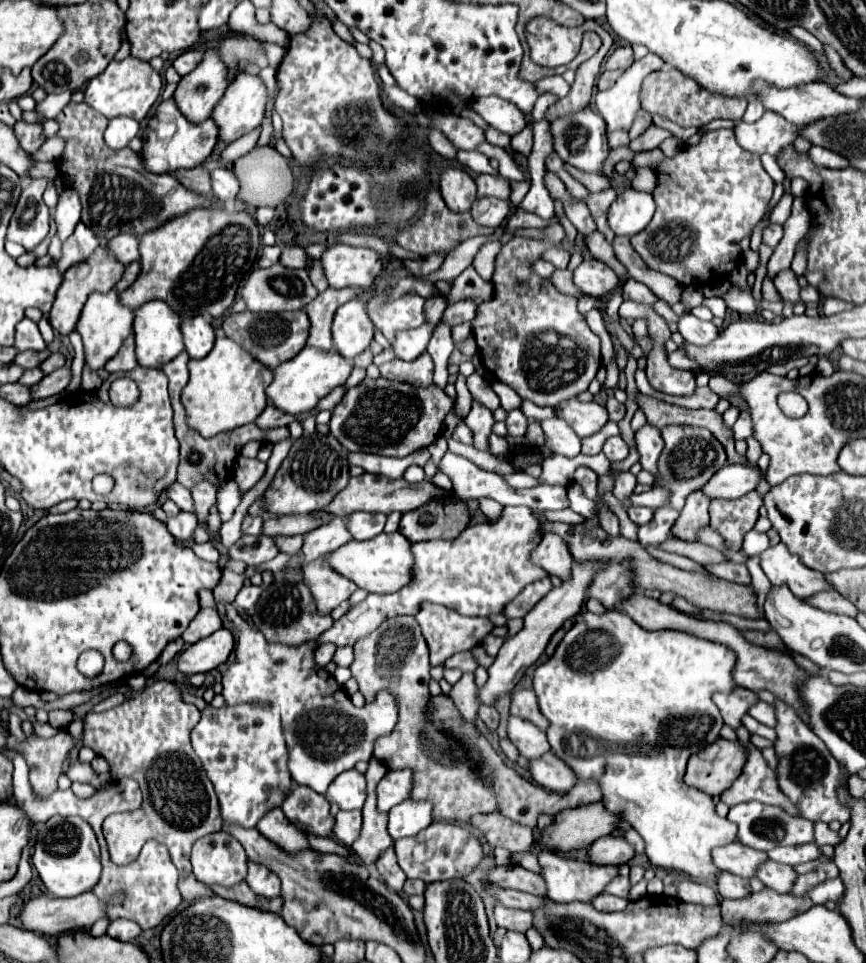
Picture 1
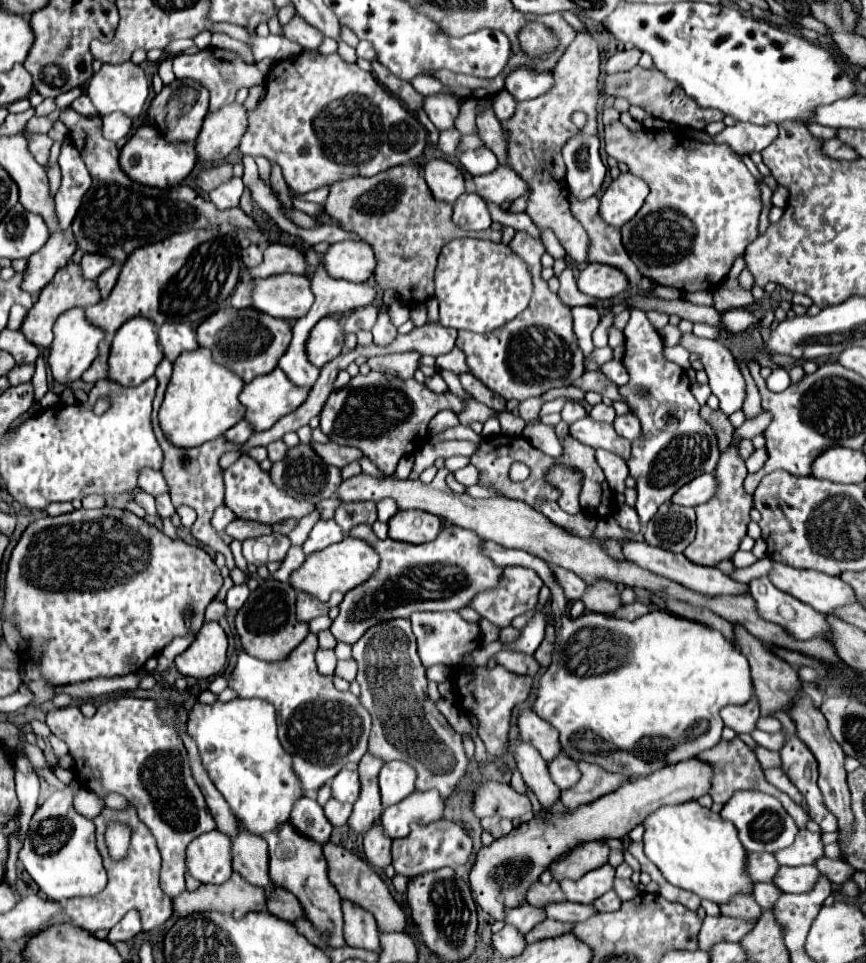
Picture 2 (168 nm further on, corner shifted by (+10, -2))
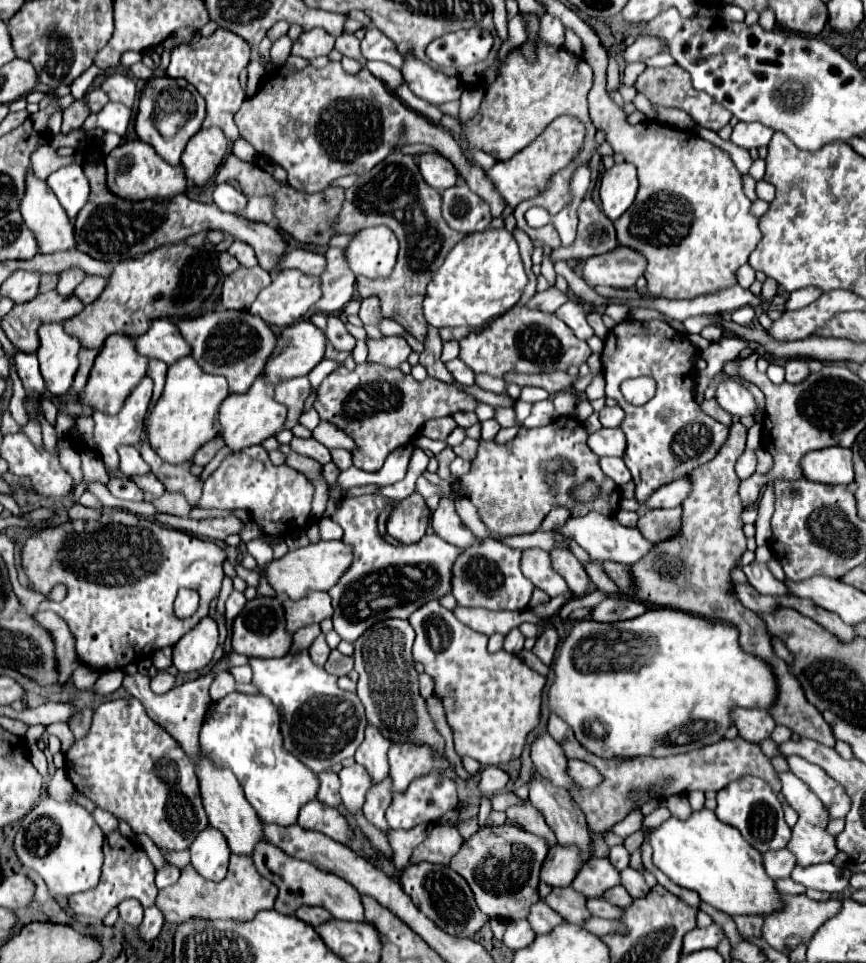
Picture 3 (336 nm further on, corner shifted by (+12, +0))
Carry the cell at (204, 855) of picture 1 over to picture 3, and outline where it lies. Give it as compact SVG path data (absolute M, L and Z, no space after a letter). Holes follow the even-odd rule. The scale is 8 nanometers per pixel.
M218 829L202 831L190 845L192 867L210 881L222 881L228 873L230 849Z

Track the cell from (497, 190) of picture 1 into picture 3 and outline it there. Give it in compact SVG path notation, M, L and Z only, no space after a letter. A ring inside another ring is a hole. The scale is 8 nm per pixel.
M558 117L554 119L546 131L534 141L528 149L514 155L510 161L498 161L490 171L486 171L488 181L496 187L496 191L504 197L504 201L514 209L520 201L526 201L540 193L546 187L546 181L552 173L566 167L568 161L578 153L584 141L584 125L576 117Z

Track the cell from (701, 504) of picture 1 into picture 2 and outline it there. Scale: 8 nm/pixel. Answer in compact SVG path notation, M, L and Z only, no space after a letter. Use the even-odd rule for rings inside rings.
M664 503L644 527L644 541L672 553L682 553L696 535L696 515L692 507Z

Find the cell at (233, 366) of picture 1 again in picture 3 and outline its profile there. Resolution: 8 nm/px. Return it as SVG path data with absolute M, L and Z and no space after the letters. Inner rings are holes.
M192 355L178 359L168 367L162 397L154 405L148 421L148 437L158 455L170 463L190 461L194 453L208 443L218 431L214 427L220 403L230 395L228 381L220 375L206 373Z

